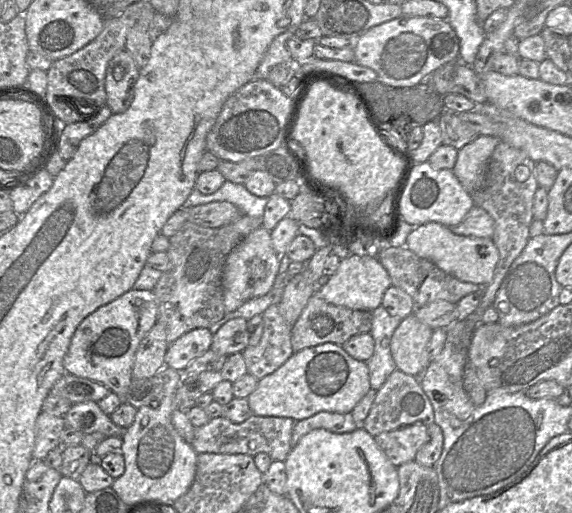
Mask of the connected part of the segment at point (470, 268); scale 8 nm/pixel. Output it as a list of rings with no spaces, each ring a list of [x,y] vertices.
[[[437,222],[420,225],[409,234],[405,245],[422,259],[434,263],[446,274],[480,287],[492,281],[499,261],[499,250],[492,238],[457,235],[450,228]]]

